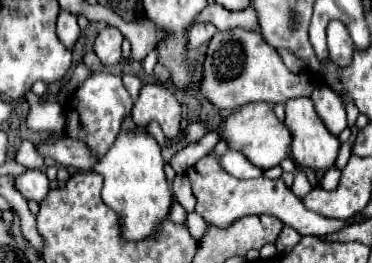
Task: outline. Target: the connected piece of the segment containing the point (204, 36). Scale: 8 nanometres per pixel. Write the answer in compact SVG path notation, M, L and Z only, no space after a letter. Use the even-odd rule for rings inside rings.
M194 22L190 26L190 32L188 32L188 48L194 50L198 46L202 46L204 42L208 42L212 36L216 34L216 26L210 24L210 22Z

